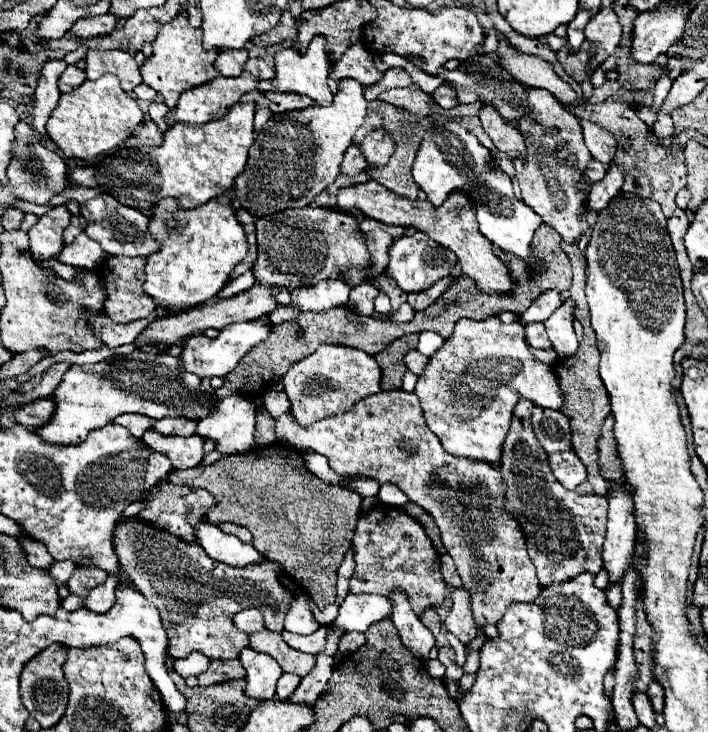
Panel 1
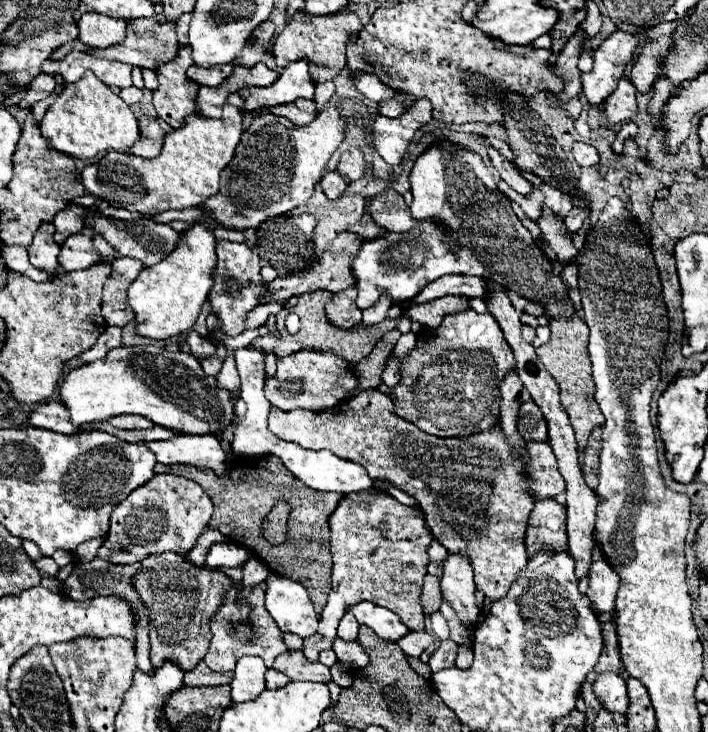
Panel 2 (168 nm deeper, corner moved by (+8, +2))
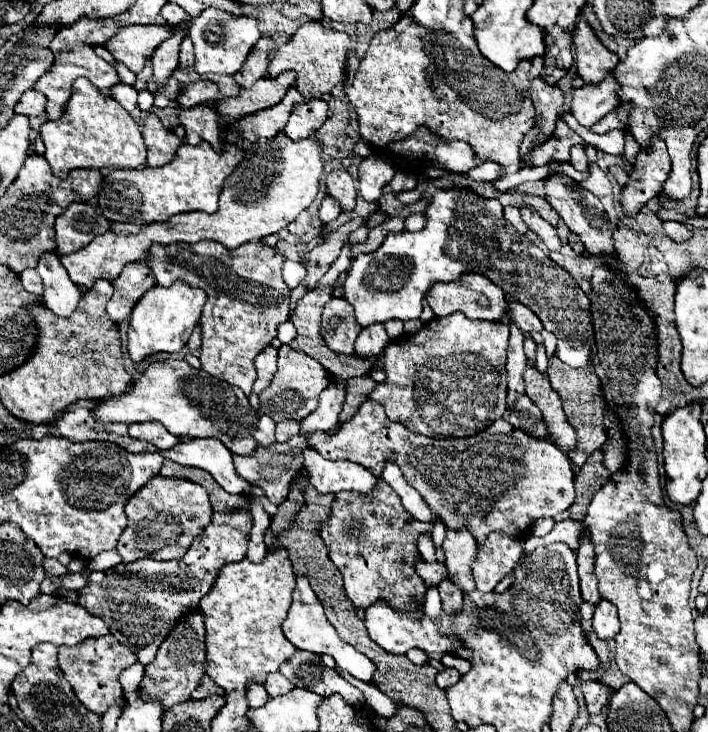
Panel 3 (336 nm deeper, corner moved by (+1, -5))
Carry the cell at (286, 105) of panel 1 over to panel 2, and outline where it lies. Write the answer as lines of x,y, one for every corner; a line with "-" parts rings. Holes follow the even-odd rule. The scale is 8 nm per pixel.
298,98
290,102
290,104
282,104
282,106
276,106
276,108
270,108
270,112
276,114
276,116
288,118
296,126
306,126
318,114
318,108
316,108
316,102
313,100

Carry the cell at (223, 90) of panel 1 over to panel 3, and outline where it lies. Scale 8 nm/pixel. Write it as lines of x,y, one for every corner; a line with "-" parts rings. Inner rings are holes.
293,71
281,73
279,77
263,77
255,83
255,87
251,87
251,89
241,87
239,95
235,95
231,99
223,99
223,103
219,103
217,115
225,117
225,119
227,117
239,119
243,115
271,107
283,99
283,95
287,93
287,89
291,85
295,85

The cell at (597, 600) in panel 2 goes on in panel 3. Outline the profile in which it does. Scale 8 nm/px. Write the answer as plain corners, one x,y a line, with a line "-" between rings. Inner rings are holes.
601,599
593,613
593,631
599,639
613,639
619,633
619,617
615,611
615,605
607,603
607,599

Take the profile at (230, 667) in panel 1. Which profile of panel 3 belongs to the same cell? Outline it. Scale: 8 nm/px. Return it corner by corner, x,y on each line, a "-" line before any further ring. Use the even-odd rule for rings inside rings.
205,675
199,681
197,689
191,693
191,699
203,699
203,697
209,697
209,695
223,695
223,691
221,691
221,687
209,675

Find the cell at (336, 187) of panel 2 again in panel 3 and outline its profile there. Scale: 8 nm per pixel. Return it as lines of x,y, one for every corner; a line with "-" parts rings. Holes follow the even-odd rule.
327,195
327,197
323,199
323,203
321,203
321,209
319,209
319,219
321,219
323,223
329,223
329,221
333,221
339,213
341,213
339,203

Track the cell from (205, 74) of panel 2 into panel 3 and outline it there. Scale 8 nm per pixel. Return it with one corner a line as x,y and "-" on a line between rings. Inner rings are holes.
197,81
197,83
189,83
181,95
177,97
181,107
193,107
199,103
207,103
211,99
215,99
215,95
219,95
219,91
215,91
215,83
207,83
207,81

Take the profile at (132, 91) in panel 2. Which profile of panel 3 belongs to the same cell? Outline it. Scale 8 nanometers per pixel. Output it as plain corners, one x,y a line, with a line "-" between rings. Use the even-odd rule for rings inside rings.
119,85
111,89
113,97
131,113
133,109
137,109
137,89
131,85

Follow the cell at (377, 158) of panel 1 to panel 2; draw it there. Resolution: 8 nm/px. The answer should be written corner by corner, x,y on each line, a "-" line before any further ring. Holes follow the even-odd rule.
348,148
342,156
340,156
340,162
336,166
336,172
340,176
344,176
346,182
354,182
354,180
360,180
364,174
366,174
368,166
364,162
364,156
358,148

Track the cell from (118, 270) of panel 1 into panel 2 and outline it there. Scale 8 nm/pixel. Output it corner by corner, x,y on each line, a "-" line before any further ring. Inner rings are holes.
116,256
112,260
112,274
104,284
102,296
102,316
110,326
126,326
132,322
134,312
128,304
126,290
138,278
138,272
144,270
144,264
136,258

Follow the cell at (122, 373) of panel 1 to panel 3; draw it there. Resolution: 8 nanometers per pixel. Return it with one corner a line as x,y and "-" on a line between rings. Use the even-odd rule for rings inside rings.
165,359
165,361
151,363
139,379
131,381
127,391
119,393
119,395
107,395
105,399
95,401
93,419
101,421
101,423
127,423
127,425
143,423
143,421
159,421
175,437
215,437
219,441
223,441
237,455
251,455
257,447
257,443
253,439
253,431
257,427
259,415
251,409
247,395
243,391
239,391
239,387
223,383
223,381
207,375
203,369
193,369
187,361

